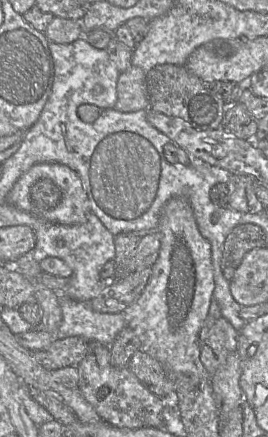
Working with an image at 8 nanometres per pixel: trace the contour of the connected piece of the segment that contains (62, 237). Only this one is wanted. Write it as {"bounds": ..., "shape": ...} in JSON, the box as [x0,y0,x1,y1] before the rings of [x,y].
{"bounds":[26,213,115,301],"shape":[[[89,213],[82,223],[63,225],[47,222],[31,214],[27,217],[34,219],[37,224],[36,230],[33,229],[35,245],[26,254],[31,254],[37,262],[46,257],[56,257],[63,260],[72,269],[68,284],[61,294],[77,301],[91,301],[98,296],[108,284],[100,278],[100,270],[106,262],[115,257],[115,236],[102,224],[100,219]]]}

